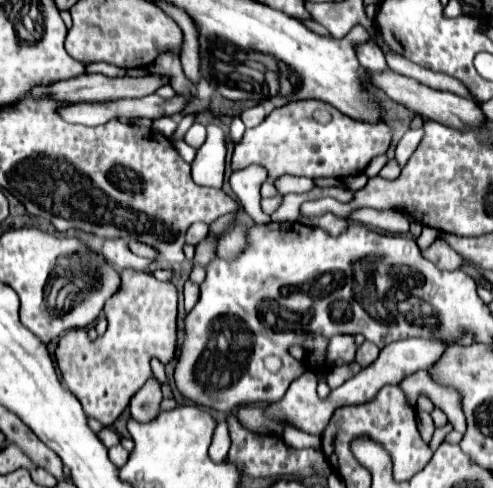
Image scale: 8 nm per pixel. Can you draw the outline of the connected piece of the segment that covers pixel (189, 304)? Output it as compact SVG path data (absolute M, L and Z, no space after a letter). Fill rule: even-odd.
M186 282L186 286L184 286L184 308L186 308L186 312L190 312L194 308L194 304L198 302L198 294L200 294L198 286Z

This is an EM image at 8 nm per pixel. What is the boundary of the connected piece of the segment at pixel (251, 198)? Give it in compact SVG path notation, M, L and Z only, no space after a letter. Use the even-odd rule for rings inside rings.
M250 164L248 168L232 172L230 184L236 194L236 198L242 202L244 212L256 222L256 224L268 224L270 216L266 216L260 210L260 186L268 180L268 170L260 168L256 164Z

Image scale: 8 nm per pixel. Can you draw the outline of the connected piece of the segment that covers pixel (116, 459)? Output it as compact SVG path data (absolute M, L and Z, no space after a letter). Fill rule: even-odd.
M114 446L114 448L110 448L110 460L112 460L112 464L116 464L116 468L122 468L128 460L128 452L122 446Z

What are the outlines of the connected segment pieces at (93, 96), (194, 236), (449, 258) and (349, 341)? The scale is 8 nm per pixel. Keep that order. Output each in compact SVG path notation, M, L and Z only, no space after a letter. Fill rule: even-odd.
M82 74L76 78L60 80L50 86L40 86L30 90L34 96L52 92L58 100L118 100L118 98L142 98L156 92L160 86L168 84L170 78L162 74L146 74L142 78L106 78L102 74Z
M196 222L188 228L186 232L186 244L198 244L200 240L204 240L208 236L208 226L202 222Z
M434 242L428 250L422 250L422 256L432 264L436 264L440 270L454 270L454 268L460 268L462 264L470 264L462 256L458 256L452 248L448 248L444 242L438 242L438 244Z
M334 336L328 346L328 360L330 360L332 368L354 362L356 348L358 346L354 342L354 336Z

